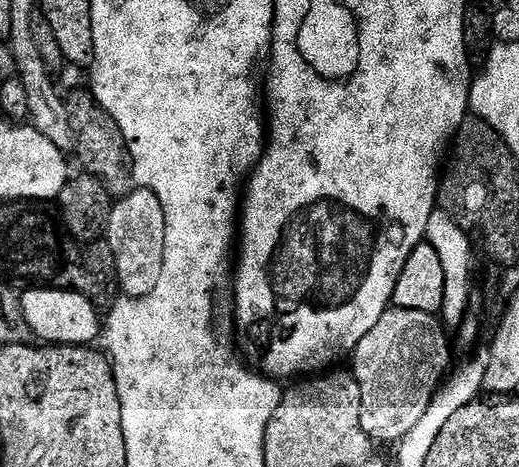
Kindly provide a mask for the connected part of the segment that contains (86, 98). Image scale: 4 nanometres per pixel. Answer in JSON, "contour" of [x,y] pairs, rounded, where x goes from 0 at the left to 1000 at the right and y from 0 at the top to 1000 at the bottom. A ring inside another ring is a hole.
{"contour":[[[175,193],[146,195],[129,206],[131,240],[135,242],[135,276],[143,308],[143,332],[154,338],[154,349],[164,368],[181,375],[197,388],[218,428],[229,430],[249,418],[262,400],[258,353],[247,325],[247,306],[235,293],[235,276],[197,233],[193,218],[177,206]]]}

